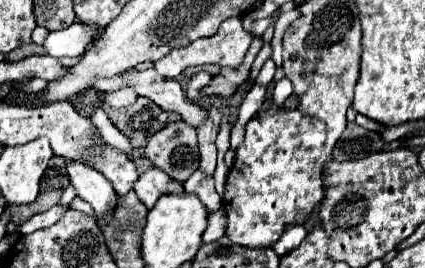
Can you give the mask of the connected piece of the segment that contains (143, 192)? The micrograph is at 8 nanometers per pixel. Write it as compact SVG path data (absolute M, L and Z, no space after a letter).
M149 168L147 172L143 172L133 188L139 196L139 200L151 210L155 206L155 202L163 196L163 194L181 194L183 192L183 184L173 180L171 176L167 176L163 170L159 168Z

